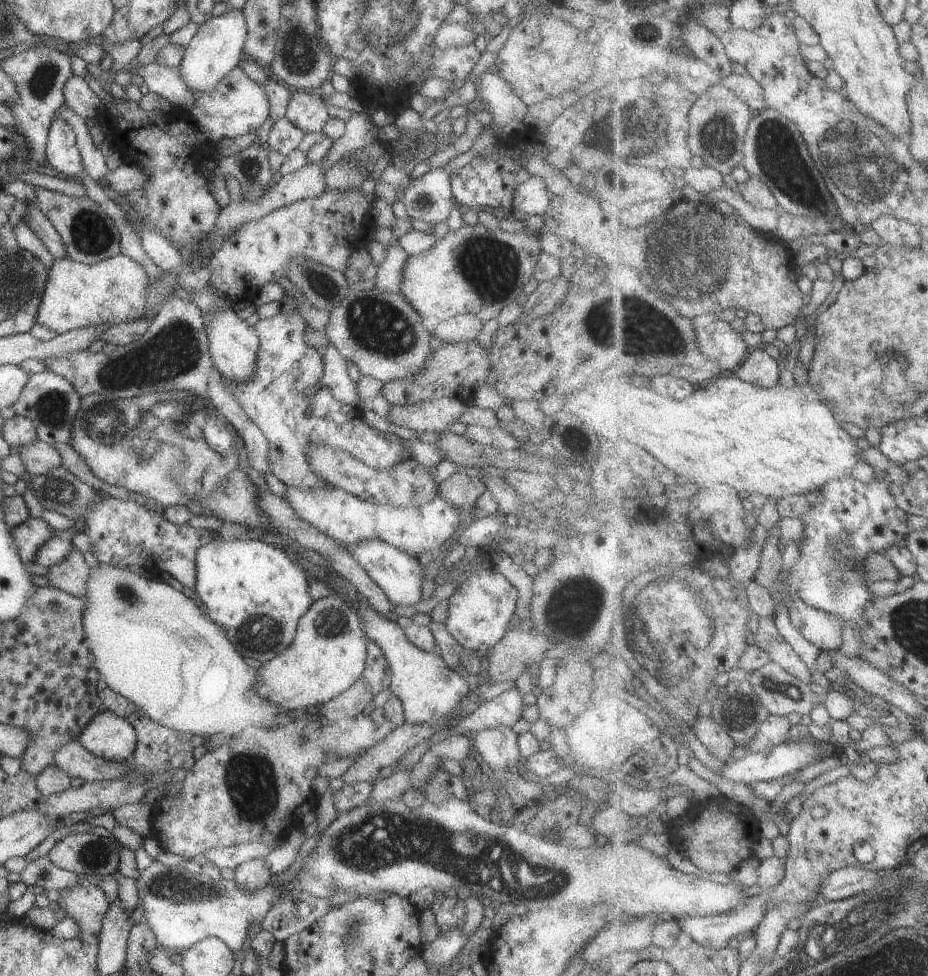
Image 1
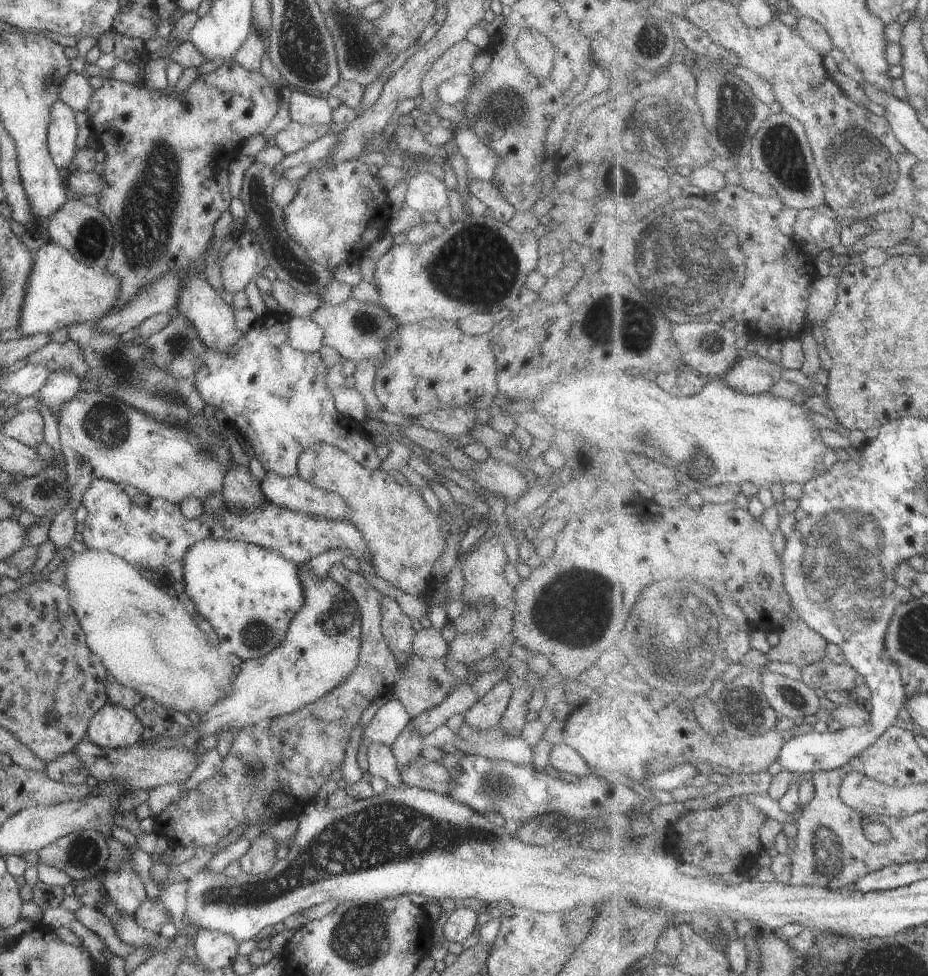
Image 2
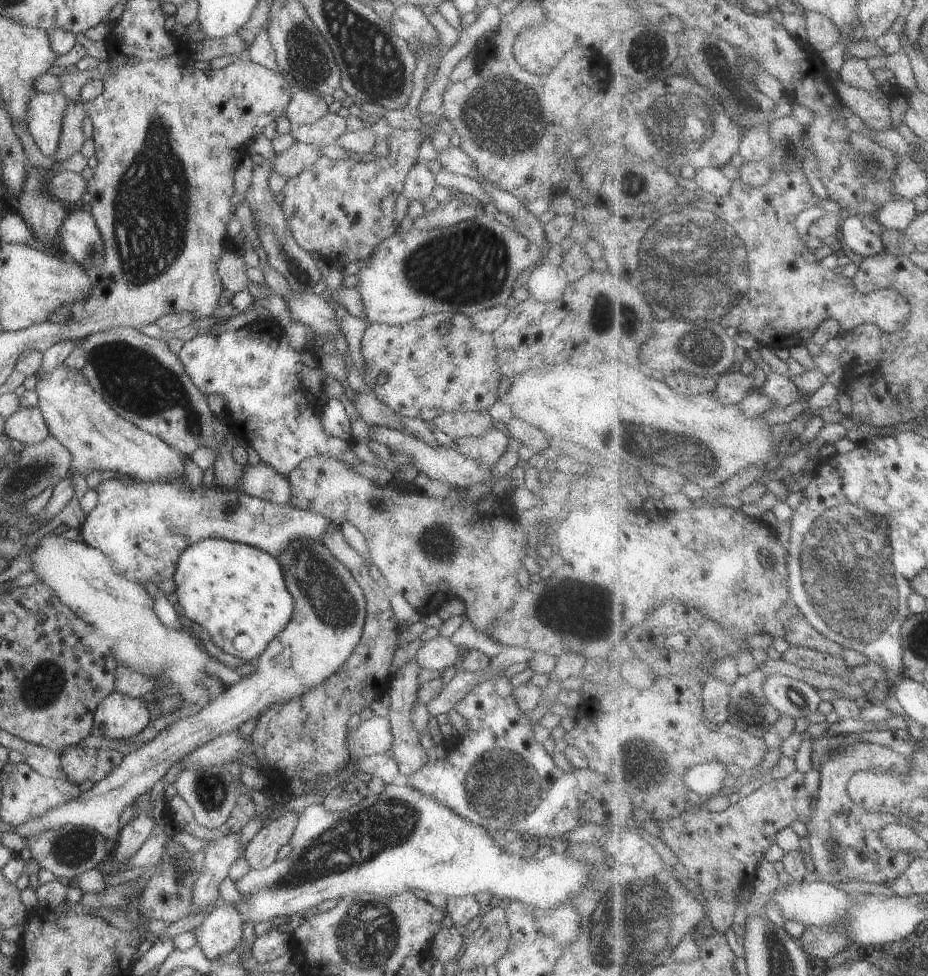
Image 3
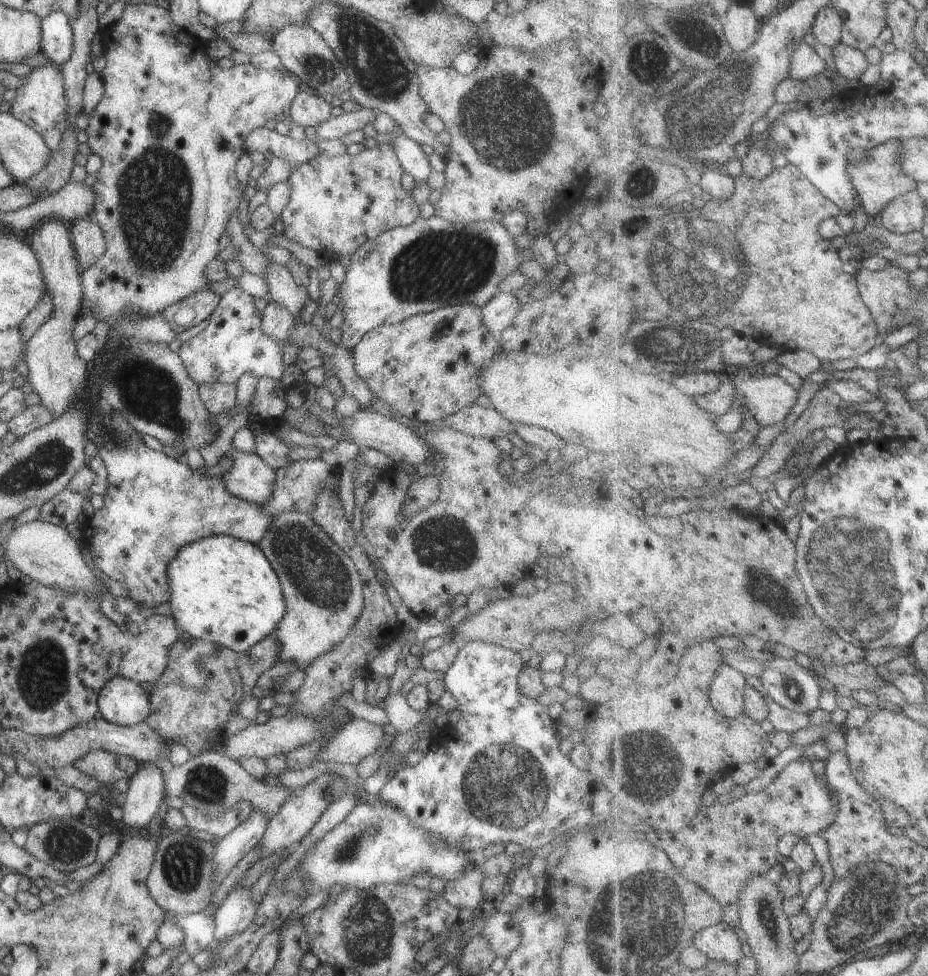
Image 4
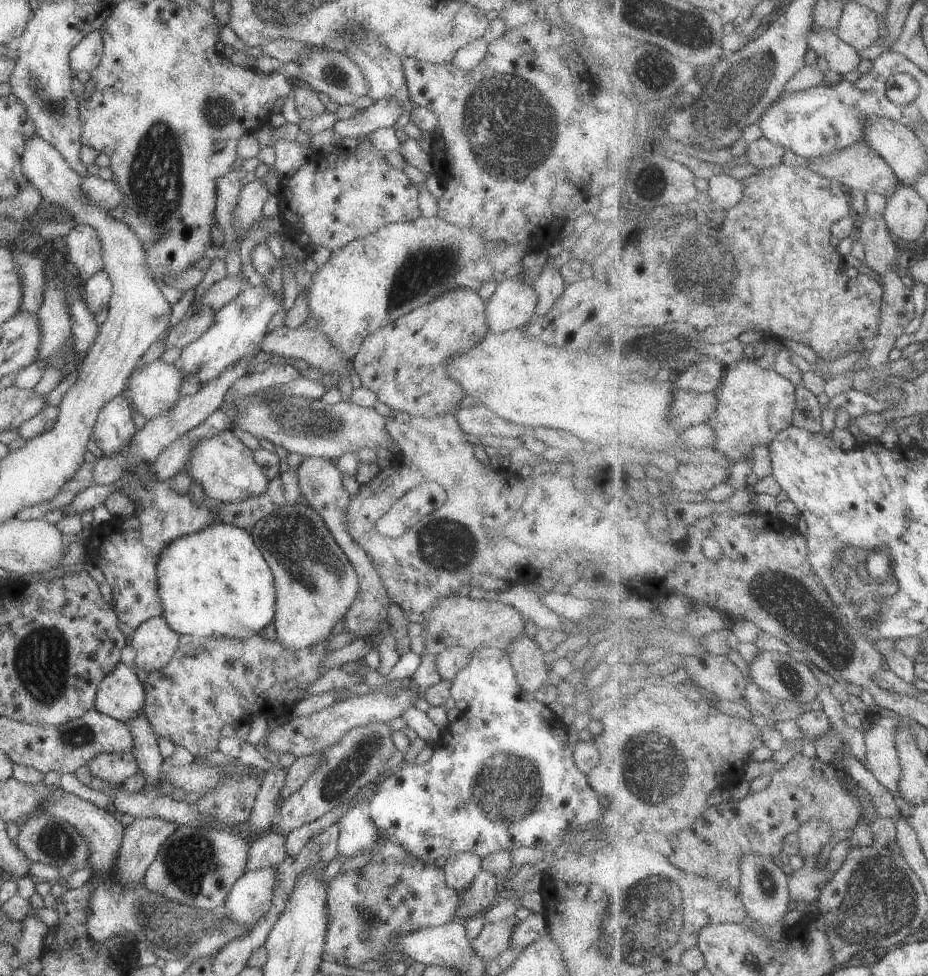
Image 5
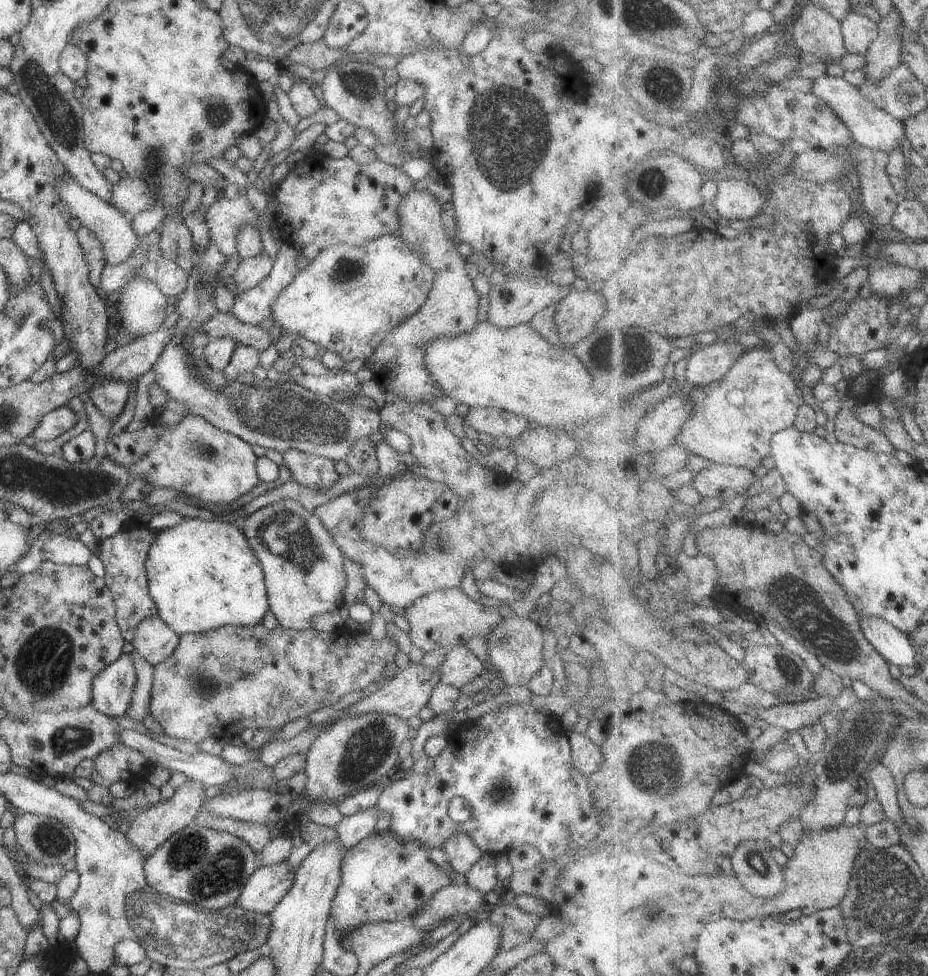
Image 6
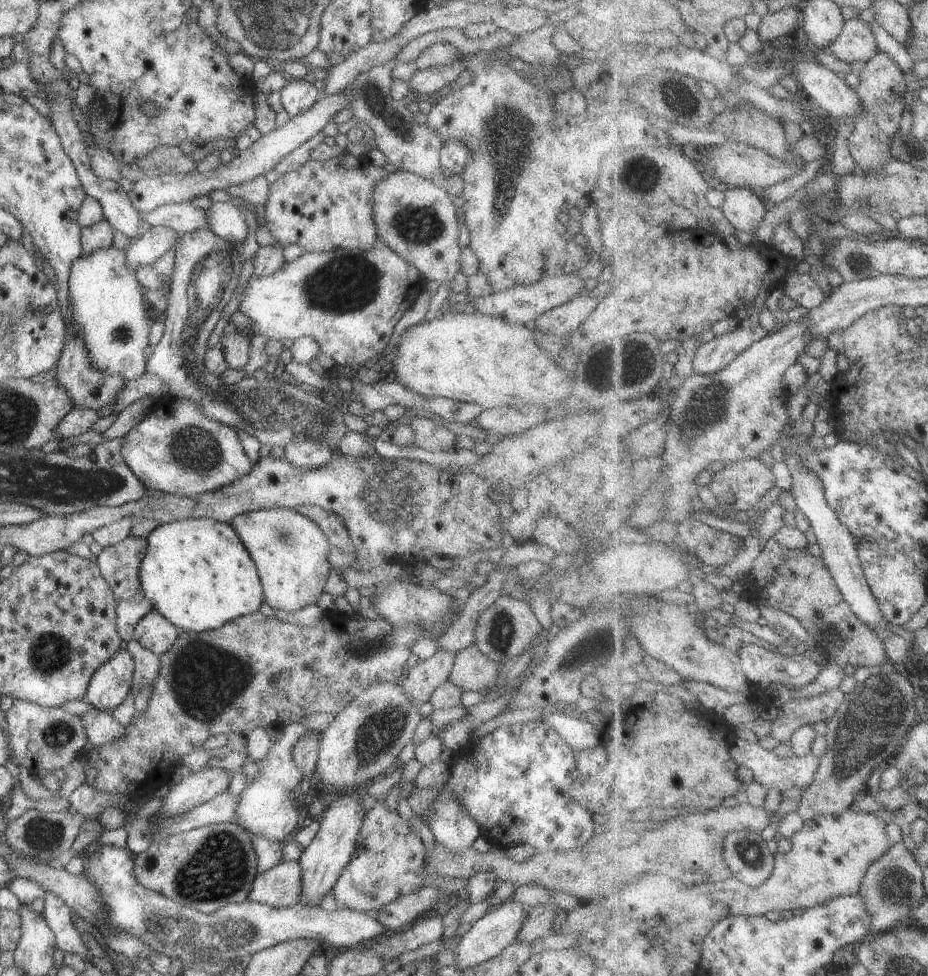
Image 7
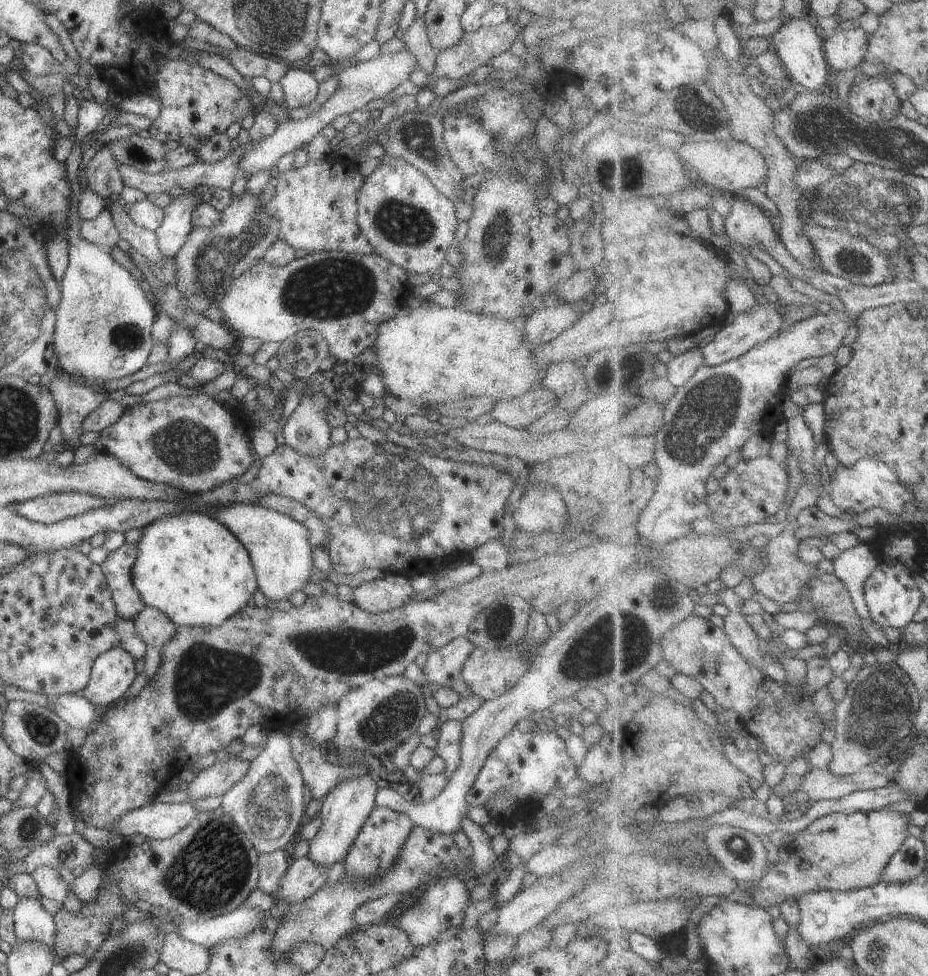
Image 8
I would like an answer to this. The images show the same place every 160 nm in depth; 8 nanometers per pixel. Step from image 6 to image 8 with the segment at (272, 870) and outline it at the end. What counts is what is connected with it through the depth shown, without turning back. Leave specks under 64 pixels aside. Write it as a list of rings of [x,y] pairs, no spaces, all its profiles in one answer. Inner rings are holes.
[[[308,857],[291,859],[276,892],[272,894],[275,904],[284,902],[288,908],[316,894],[328,880],[329,868],[312,862]]]

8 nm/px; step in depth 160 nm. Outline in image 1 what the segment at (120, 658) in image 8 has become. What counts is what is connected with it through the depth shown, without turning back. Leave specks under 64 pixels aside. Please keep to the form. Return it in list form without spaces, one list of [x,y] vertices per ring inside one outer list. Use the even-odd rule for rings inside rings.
[[[112,711],[96,713],[79,734],[78,739],[81,746],[84,746],[93,755],[118,762],[132,755],[138,742],[136,729],[130,724],[130,721],[126,717],[116,716]]]

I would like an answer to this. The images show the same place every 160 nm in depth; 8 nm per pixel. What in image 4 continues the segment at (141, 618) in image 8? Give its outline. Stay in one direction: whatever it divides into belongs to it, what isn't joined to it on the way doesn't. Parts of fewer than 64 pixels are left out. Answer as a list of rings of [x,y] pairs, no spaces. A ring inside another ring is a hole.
[[[152,615],[141,621],[140,632],[124,651],[120,675],[138,684],[152,684],[162,676],[169,663],[170,647],[177,642],[180,631],[177,629],[175,618],[170,615]]]

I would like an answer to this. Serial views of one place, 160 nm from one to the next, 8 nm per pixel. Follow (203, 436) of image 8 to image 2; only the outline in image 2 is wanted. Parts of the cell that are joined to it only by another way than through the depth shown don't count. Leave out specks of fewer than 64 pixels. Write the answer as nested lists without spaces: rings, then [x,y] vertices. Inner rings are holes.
[[[266,473],[260,488],[265,500],[276,506],[324,519],[349,520],[349,506],[341,496],[309,485],[297,474],[283,477]]]

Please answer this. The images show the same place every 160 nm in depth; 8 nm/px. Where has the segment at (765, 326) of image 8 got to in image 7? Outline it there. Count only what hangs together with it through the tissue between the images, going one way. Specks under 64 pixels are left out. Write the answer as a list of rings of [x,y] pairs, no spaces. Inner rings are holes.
[[[749,321],[741,323],[736,331],[700,345],[693,361],[696,374],[706,376],[726,370],[756,342],[761,342],[771,334],[764,326],[750,326]]]

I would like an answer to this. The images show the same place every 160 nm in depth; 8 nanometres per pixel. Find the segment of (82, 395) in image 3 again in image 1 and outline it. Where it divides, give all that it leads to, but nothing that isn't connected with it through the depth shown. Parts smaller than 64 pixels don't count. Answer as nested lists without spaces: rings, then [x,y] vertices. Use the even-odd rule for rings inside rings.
[[[164,391],[127,399],[114,399],[111,395],[98,393],[84,395],[81,397],[80,406],[76,413],[69,444],[84,458],[92,474],[100,478],[100,480],[112,484],[112,486],[122,486],[122,488],[126,488],[126,490],[130,490],[130,492],[138,492],[138,494],[141,494],[144,498],[154,498],[154,500],[164,508],[175,504],[187,505],[188,501],[196,502],[198,508],[206,508],[208,512],[212,512],[214,516],[223,519],[225,522],[246,524],[246,526],[249,527],[261,525],[269,527],[274,533],[278,533],[277,530],[269,524],[268,517],[257,505],[258,488],[250,481],[247,474],[248,468],[250,467],[248,451],[241,440],[241,436],[237,434],[236,428],[224,418],[224,415],[222,415],[211,402],[197,398],[196,395],[190,395],[189,392]],[[74,548],[65,559],[51,566],[44,577],[53,587],[84,598],[90,573],[91,567],[84,560],[83,552]]]

